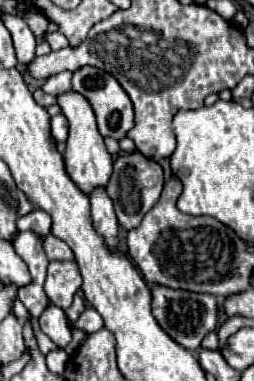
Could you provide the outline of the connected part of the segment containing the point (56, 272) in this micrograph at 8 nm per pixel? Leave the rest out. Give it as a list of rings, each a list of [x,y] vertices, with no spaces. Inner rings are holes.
[[[51,260],[47,278],[45,278],[45,294],[51,304],[67,310],[73,302],[73,294],[81,288],[81,274],[75,262],[59,262]]]

